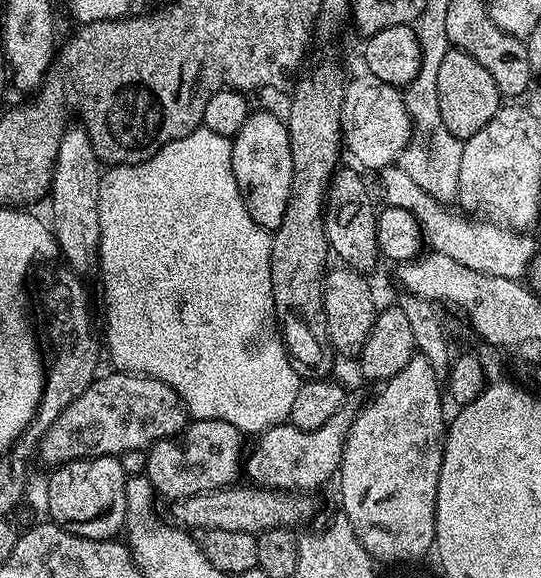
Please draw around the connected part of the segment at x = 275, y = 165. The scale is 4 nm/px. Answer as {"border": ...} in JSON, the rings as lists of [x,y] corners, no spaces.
{"border":[[[248,112],[243,126],[231,142],[231,166],[233,175],[237,179],[237,187],[241,191],[243,202],[251,218],[263,229],[276,230],[285,214],[290,184],[293,183],[293,160],[290,155],[290,141],[284,118],[282,116],[279,118],[275,113]]]}

